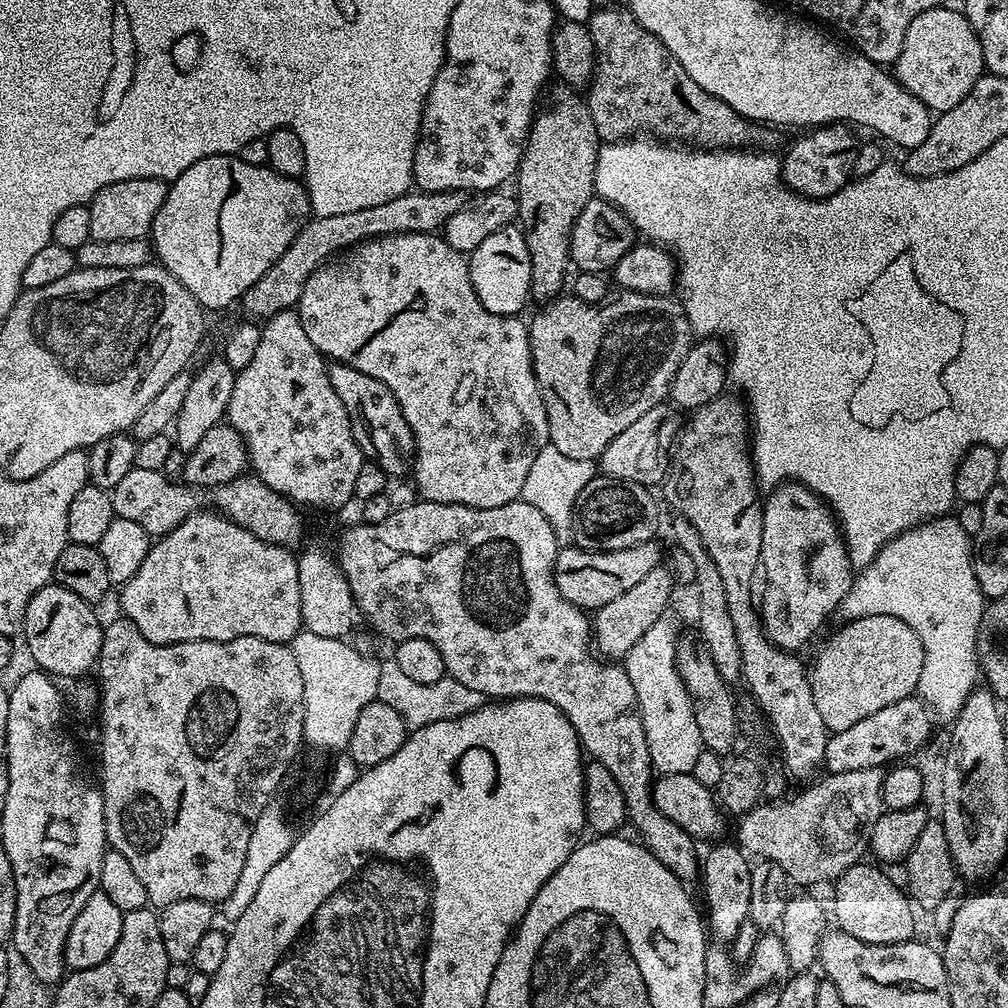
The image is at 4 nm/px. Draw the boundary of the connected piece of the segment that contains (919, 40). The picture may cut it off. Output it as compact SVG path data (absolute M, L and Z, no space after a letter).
M947 6L931 8L906 26L906 38L902 42L902 54L898 54L894 65L894 75L897 83L933 113L958 106L985 72L978 34L974 34L963 11L956 9L955 12Z

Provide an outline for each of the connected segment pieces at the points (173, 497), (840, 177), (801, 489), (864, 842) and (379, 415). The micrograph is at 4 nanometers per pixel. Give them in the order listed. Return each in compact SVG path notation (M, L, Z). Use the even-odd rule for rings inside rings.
M135 467L118 482L118 486L110 489L113 513L130 522L138 522L149 537L159 538L168 532L173 532L178 525L194 512L205 507L203 491L197 490L183 482L168 479L164 472L142 470Z
M843 122L816 126L805 132L808 133L798 137L789 146L788 153L783 153L780 177L787 188L800 196L809 196L812 200L825 200L853 179L854 154L858 147L858 139L856 140L855 136L857 133Z
M803 482L777 484L767 493L762 504L762 554L760 568L762 576L768 579L768 589L764 592L762 619L764 632L772 644L795 653L824 623L831 612L835 613L854 579L854 565L848 557L848 546L844 534L831 508L825 504L817 492L812 492Z
M884 768L833 772L805 787L808 789L798 793L792 801L786 800L782 804L761 802L746 815L739 817L737 824L740 825L736 828L735 839L745 853L761 861L777 863L793 885L824 884L827 880L828 883L834 882L850 866L861 863L863 856L860 855L869 847L874 822L878 822L878 818L886 810L882 798L884 773Z
M335 362L327 365L330 386L334 386L334 394L338 394L342 406L346 406L346 418L350 418L350 430L354 434L354 442L362 450L365 461L382 466L382 470L390 478L409 475L414 464L416 443L412 437L406 418L402 418L402 410L382 382L378 378L370 378L358 370L345 364Z

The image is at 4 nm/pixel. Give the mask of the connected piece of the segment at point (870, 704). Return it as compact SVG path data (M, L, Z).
M874 614L873 617L849 620L844 626L829 638L828 645L816 656L816 665L810 668L814 706L818 706L818 714L822 714L822 722L826 722L829 733L846 730L862 722L862 718L870 718L870 714L886 706L894 706L894 702L902 702L902 698L913 695L919 689L922 678L922 642L901 618Z

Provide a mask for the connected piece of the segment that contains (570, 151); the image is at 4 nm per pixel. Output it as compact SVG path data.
M567 86L559 87L549 96L546 104L543 103L539 107L533 117L514 182L518 188L518 194L515 193L514 196L516 218L531 256L531 297L535 301L540 300L539 302L555 299L563 289L561 288L563 282L565 285L568 276L566 270L570 268L569 242L573 223L586 204L594 198L597 154L600 149L597 130L594 129L587 101L575 89Z

